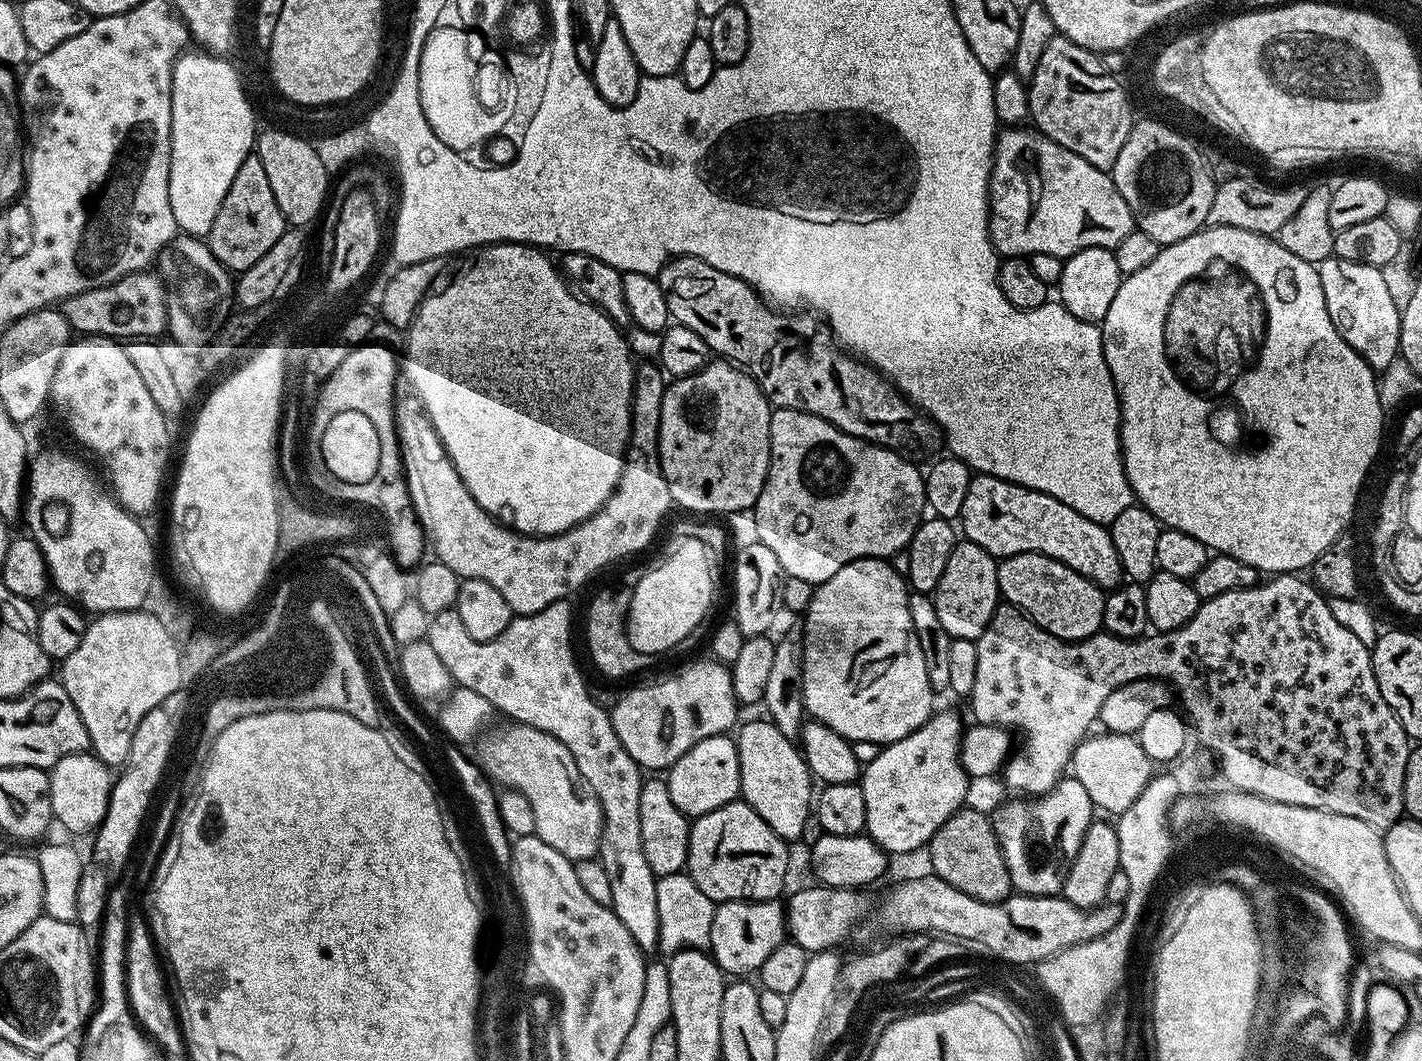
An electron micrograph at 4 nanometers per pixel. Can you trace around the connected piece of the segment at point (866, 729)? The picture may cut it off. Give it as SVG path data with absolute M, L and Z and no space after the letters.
M887 559L855 560L842 566L842 570L834 574L834 578L830 578L824 584L815 585L812 601L806 613L808 621L804 620L802 624L804 630L804 710L811 719L830 726L830 730L834 730L839 736L845 736L850 741L861 740L883 746L906 738L906 734L914 734L914 730L921 728L934 715L934 707L932 708L934 689L930 686L930 678L926 674L926 658L922 654L920 639L918 634L914 634L914 622L910 618L908 605L909 595L910 588L905 577L897 574Z

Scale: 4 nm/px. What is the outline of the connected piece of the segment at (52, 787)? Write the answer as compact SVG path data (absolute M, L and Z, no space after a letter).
M91 751L70 754L59 760L50 770L48 778L50 806L55 823L60 823L68 832L95 833L104 821L113 783L113 769Z

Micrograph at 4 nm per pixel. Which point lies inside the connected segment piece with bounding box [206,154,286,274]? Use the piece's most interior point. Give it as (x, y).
(249, 223)

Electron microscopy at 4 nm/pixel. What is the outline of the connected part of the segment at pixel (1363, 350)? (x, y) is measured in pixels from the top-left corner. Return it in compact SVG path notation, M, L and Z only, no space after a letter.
M1333 254L1318 266L1320 274L1320 294L1326 302L1328 322L1342 334L1342 338L1360 355L1373 370L1383 370L1398 358L1400 351L1400 309L1394 306L1390 293L1386 290L1381 269L1366 266L1362 262L1346 262Z

